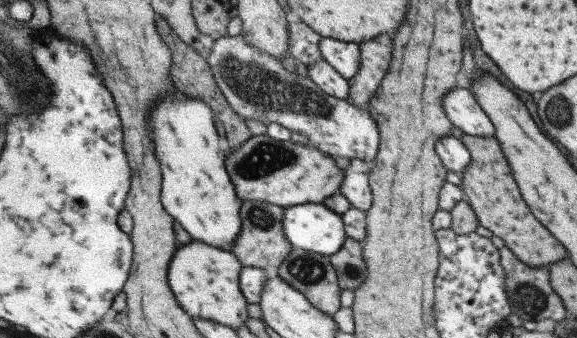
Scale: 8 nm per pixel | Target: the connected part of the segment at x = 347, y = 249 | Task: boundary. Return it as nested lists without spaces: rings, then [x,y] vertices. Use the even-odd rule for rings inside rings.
[[[346,236],[340,250],[335,255],[329,255],[328,260],[336,271],[341,290],[356,289],[366,279],[367,271],[360,241]]]

